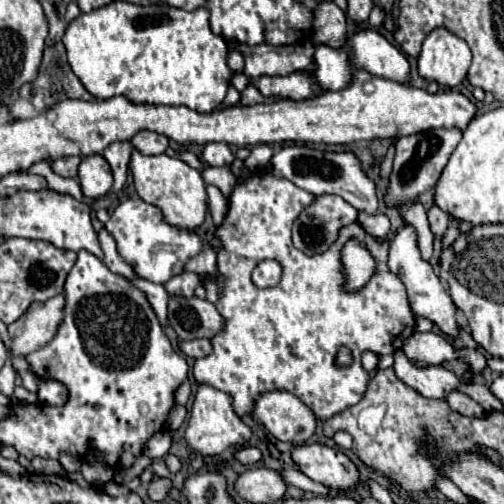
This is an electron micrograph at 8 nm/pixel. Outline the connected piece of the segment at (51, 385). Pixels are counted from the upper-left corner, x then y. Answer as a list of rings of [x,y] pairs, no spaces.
[[[41,379],[39,381],[39,391],[37,391],[37,401],[43,405],[61,405],[67,397],[65,385],[53,379]]]

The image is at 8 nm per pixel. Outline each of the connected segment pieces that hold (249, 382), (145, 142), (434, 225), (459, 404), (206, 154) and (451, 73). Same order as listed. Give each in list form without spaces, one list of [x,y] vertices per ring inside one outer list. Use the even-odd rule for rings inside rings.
[[[257,169],[257,173],[255,173],[249,181],[245,181],[245,183],[241,183],[241,185],[235,187],[235,191],[233,191],[231,197],[229,197],[227,215],[225,215],[223,223],[217,227],[217,235],[219,235],[219,239],[221,239],[221,243],[223,243],[223,247],[221,247],[219,253],[217,253],[217,273],[223,277],[223,291],[221,291],[221,297],[219,297],[217,309],[219,309],[219,313],[225,317],[227,323],[225,323],[225,331],[221,331],[219,335],[215,335],[215,337],[211,339],[211,343],[213,343],[213,353],[211,353],[209,357],[203,357],[203,359],[197,359],[197,361],[195,361],[195,365],[193,365],[193,377],[195,377],[195,381],[197,381],[199,385],[211,385],[211,387],[215,387],[215,389],[219,389],[219,391],[223,391],[223,393],[229,393],[231,399],[233,399],[233,411],[235,411],[239,417],[243,417],[243,415],[247,415],[247,413],[251,411],[251,407],[253,407],[255,399],[259,397],[259,393],[279,389],[279,391],[289,391],[289,393],[293,393],[295,397],[299,397],[299,399],[315,413],[315,417],[317,417],[319,421],[327,421],[329,417],[333,417],[333,415],[337,415],[337,413],[341,413],[341,411],[353,407],[353,405],[359,403],[359,399],[363,397],[363,393],[365,393],[365,389],[367,389],[367,383],[369,383],[369,373],[361,367],[361,353],[363,353],[363,351],[375,351],[377,355],[395,353],[397,349],[403,347],[405,339],[415,331],[415,315],[413,315],[413,311],[411,311],[411,307],[409,307],[406,288],[399,277],[397,277],[395,273],[391,273],[389,267],[387,267],[387,247],[389,247],[389,241],[392,241],[392,237],[387,239],[387,243],[379,245],[375,237],[367,235],[367,233],[361,229],[359,223],[353,223],[353,225],[341,229],[337,243],[335,243],[329,251],[325,251],[323,255],[307,257],[305,253],[301,253],[301,251],[297,251],[297,249],[293,247],[293,243],[291,243],[291,223],[295,221],[297,213],[301,213],[313,199],[315,199],[315,197],[313,197],[311,193],[307,193],[307,191],[301,189],[301,187],[297,187],[295,183],[291,183],[291,181],[287,181],[287,179],[273,177],[269,169]],[[349,239],[355,239],[357,243],[361,243],[363,247],[367,247],[367,249],[371,251],[371,255],[375,257],[375,265],[377,265],[373,277],[365,283],[363,291],[359,289],[359,291],[355,291],[355,293],[349,293],[349,291],[343,289],[341,249],[343,249],[343,245],[345,245]],[[263,259],[277,259],[277,261],[283,265],[283,279],[281,279],[281,283],[279,283],[277,287],[259,289],[259,287],[253,285],[253,281],[251,281],[251,271],[253,271],[255,265],[257,265],[259,261],[263,261]],[[339,347],[349,347],[349,351],[351,351],[351,355],[353,355],[353,363],[351,363],[349,367],[337,365],[335,357],[337,357],[337,349],[339,349]]]
[[[139,131],[133,139],[131,139],[131,145],[141,151],[143,155],[159,155],[167,149],[169,145],[169,139],[165,135],[159,135],[159,133],[153,133],[153,131]]]
[[[431,207],[429,209],[429,225],[431,225],[431,231],[433,231],[433,235],[437,237],[437,239],[443,239],[443,235],[445,235],[445,231],[447,231],[447,223],[449,223],[449,215],[445,213],[445,211],[441,211],[439,207]]]
[[[457,389],[453,393],[449,393],[447,403],[449,403],[449,407],[453,411],[457,411],[461,415],[469,415],[469,417],[483,417],[485,415],[485,409],[479,403],[475,403],[469,395],[465,395],[465,393],[457,391]]]
[[[207,143],[203,153],[201,153],[203,163],[211,165],[211,167],[223,167],[235,161],[235,155],[229,151],[227,143]]]
[[[435,29],[425,37],[417,65],[423,79],[437,81],[443,87],[457,87],[469,71],[471,51],[451,31]]]

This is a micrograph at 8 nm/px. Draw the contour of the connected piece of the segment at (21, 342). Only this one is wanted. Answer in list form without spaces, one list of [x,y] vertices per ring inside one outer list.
[[[57,295],[43,303],[33,303],[13,325],[7,327],[11,337],[11,357],[25,357],[49,343],[63,321],[65,297]]]

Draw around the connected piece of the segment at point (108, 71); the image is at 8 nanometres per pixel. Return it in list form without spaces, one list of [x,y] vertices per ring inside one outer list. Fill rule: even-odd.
[[[113,1],[101,9],[81,13],[71,21],[63,35],[63,45],[73,73],[97,99],[125,95],[133,103],[187,105],[199,113],[211,113],[223,103],[233,75],[227,67],[227,43],[223,37],[213,35],[207,9],[183,11],[169,5],[133,5],[127,1]]]

